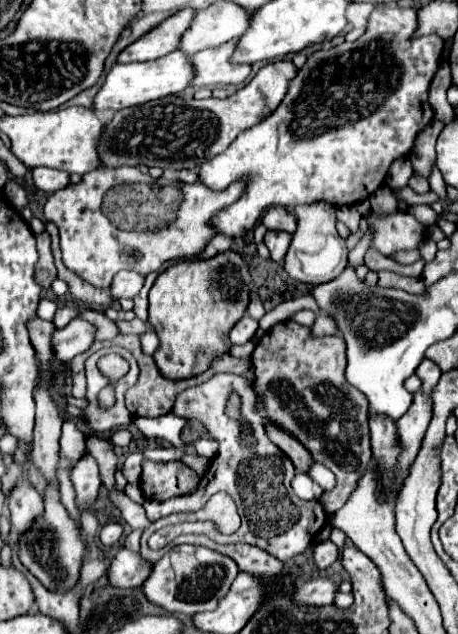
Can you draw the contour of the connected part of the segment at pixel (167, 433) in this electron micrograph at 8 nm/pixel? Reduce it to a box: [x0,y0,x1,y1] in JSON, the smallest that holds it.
[133,413,197,455]

